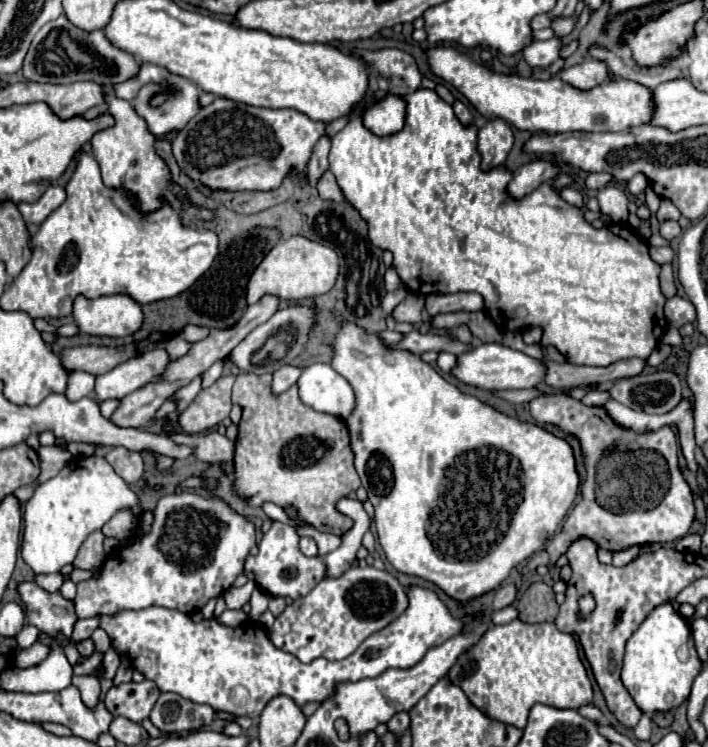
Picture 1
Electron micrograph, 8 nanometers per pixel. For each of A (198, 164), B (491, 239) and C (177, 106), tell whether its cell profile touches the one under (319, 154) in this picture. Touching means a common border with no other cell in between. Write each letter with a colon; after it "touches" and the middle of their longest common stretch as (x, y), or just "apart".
A: touches (310, 155)
B: touches (328, 152)
C: apart

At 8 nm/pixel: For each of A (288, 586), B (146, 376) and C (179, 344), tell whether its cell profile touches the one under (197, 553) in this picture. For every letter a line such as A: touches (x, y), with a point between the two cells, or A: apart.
A: touches (244, 563)
B: apart
C: apart

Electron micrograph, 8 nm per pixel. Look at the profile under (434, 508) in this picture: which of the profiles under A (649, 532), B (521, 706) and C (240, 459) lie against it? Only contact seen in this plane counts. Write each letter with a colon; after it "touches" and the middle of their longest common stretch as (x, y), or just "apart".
A: touches (565, 517)
B: apart
C: touches (352, 454)

